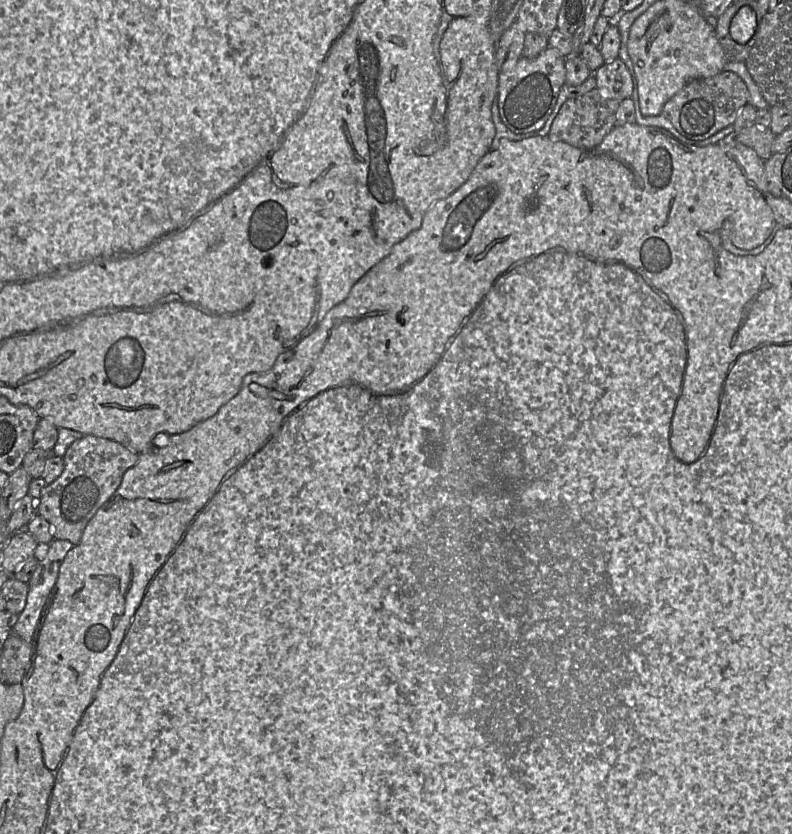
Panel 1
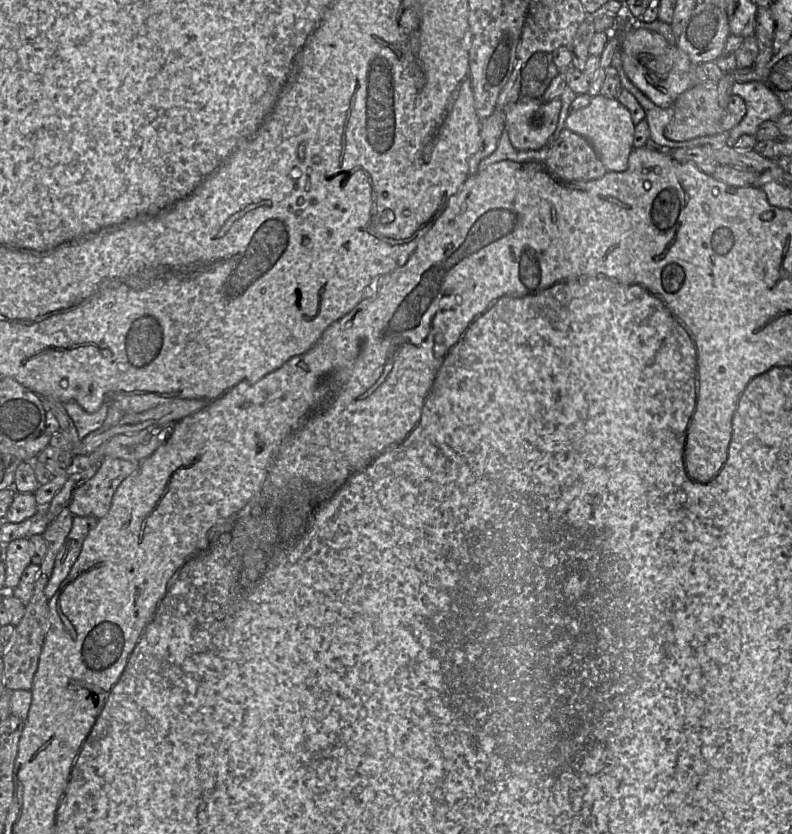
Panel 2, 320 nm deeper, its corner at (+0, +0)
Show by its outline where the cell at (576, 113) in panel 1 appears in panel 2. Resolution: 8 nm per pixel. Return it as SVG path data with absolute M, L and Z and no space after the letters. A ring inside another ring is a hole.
M566 127L551 139L545 166L564 182L595 180L607 172L591 144Z

